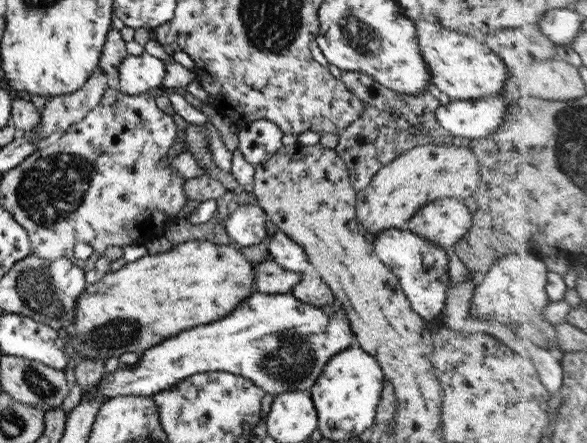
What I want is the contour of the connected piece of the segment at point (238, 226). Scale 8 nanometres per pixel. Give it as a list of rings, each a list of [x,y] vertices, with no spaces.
[[[240,205],[232,207],[224,226],[237,246],[254,246],[269,238],[268,221],[268,215],[259,205]]]

